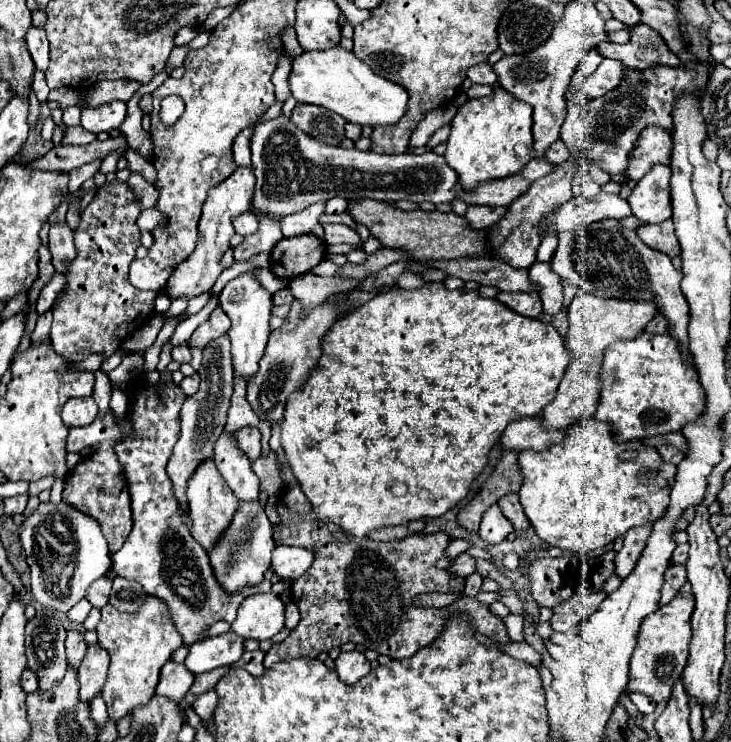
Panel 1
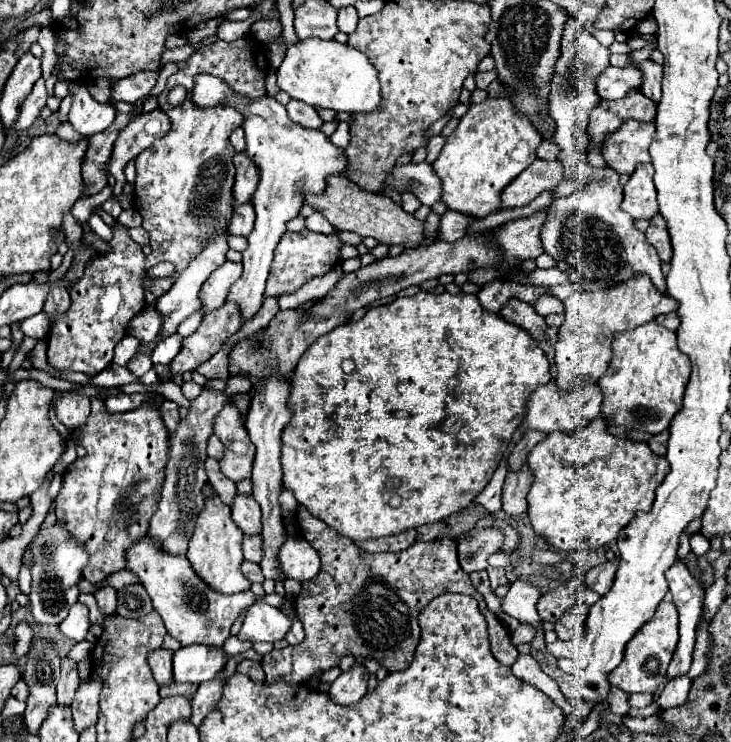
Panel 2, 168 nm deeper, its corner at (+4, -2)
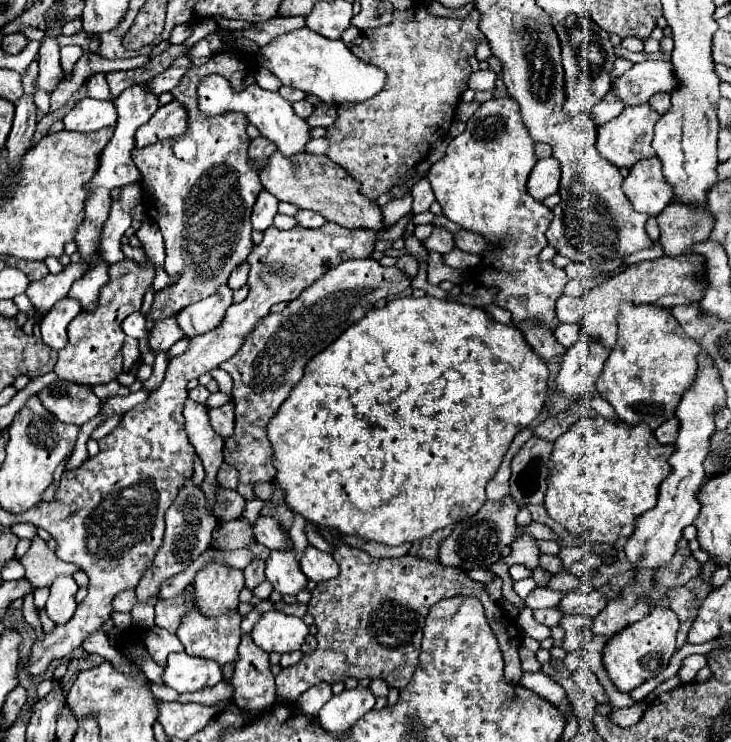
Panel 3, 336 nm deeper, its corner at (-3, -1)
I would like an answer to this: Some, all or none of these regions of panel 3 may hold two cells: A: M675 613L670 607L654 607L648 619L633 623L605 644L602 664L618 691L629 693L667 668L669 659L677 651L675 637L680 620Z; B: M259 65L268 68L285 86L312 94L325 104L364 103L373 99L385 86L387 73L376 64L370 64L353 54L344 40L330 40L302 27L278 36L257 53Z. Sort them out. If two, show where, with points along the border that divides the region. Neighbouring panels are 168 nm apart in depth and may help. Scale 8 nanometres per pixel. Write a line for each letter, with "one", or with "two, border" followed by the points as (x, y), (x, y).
A: one
B: one

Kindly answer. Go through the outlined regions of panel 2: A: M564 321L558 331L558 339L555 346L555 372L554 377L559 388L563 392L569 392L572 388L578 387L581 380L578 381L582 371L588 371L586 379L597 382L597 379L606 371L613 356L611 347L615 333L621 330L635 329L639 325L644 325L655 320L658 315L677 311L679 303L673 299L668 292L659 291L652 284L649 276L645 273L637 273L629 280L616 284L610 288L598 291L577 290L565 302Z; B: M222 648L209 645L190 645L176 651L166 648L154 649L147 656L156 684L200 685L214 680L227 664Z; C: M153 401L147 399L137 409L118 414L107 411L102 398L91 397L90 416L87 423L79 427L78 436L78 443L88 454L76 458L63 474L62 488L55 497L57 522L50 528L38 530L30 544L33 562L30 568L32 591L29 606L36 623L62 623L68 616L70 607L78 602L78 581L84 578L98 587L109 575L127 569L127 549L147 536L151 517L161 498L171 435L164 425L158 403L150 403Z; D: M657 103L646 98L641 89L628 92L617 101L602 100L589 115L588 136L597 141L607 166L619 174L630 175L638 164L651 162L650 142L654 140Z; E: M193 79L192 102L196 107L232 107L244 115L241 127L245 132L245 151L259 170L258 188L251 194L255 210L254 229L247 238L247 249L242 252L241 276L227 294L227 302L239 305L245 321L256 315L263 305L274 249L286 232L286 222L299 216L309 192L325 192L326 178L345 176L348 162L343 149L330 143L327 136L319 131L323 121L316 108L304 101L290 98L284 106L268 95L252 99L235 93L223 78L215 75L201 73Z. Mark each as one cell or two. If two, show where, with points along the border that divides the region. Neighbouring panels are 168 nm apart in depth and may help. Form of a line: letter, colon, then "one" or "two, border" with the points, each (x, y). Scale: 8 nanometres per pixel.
A: one
B: two, border (173, 651), (170, 664), (175, 682)
C: two, border (57, 522), (87, 553), (88, 559), (81, 570), (82, 578)
D: two, border (654, 120), (638, 120), (635, 118), (624, 120), (605, 137), (601, 148)
E: two, border (285, 106), (287, 116), (291, 120), (303, 126), (318, 129)

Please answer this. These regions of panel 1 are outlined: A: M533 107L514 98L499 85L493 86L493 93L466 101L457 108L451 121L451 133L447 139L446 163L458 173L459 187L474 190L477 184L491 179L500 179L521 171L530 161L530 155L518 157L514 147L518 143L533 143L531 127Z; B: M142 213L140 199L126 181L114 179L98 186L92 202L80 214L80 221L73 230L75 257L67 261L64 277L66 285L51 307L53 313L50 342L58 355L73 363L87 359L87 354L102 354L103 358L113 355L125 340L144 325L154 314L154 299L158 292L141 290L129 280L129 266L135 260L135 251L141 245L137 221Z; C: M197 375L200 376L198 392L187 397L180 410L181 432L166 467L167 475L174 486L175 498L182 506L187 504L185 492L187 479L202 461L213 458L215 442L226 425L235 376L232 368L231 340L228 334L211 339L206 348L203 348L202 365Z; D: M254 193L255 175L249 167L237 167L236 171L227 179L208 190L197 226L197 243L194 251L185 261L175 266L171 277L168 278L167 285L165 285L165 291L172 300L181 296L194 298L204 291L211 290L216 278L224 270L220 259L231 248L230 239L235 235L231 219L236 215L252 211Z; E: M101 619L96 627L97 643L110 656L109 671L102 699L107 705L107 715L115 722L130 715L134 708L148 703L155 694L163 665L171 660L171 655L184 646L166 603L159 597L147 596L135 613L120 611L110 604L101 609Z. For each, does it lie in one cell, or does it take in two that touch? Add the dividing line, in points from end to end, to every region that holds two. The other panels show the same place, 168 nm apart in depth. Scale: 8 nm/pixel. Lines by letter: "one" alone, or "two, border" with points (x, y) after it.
A: one
B: one
C: one
D: one
E: one

